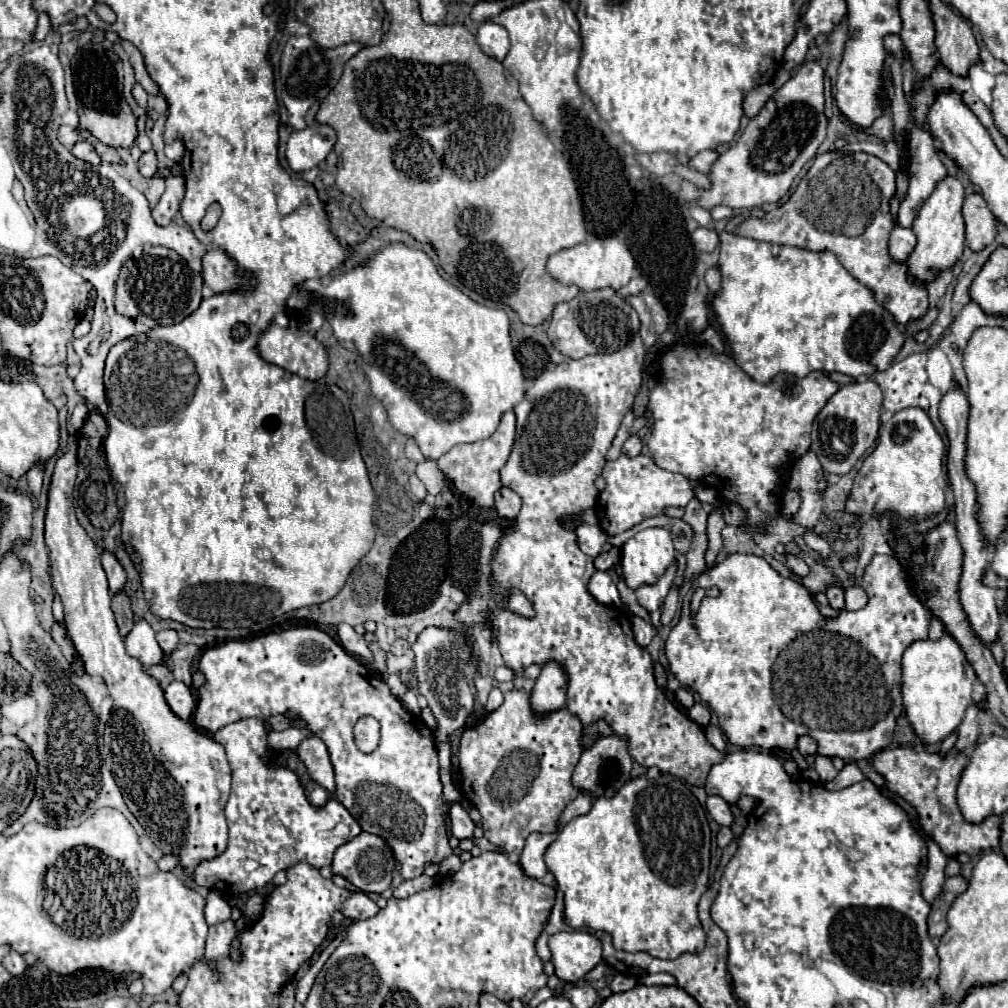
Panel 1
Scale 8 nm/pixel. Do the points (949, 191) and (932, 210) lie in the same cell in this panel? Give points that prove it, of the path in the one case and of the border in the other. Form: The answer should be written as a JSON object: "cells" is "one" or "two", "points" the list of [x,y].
{"cells":"one","points":[[936,197]]}

